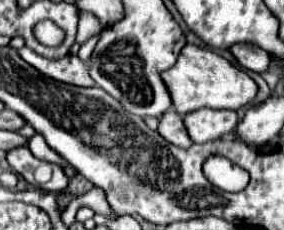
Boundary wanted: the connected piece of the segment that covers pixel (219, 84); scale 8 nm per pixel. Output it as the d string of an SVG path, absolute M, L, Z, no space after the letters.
M186 44L178 56L178 62L162 72L162 80L174 100L174 110L178 114L188 114L198 108L216 108L216 110L238 110L254 100L258 86L256 82L238 66L230 64L220 54L200 48L196 44Z

